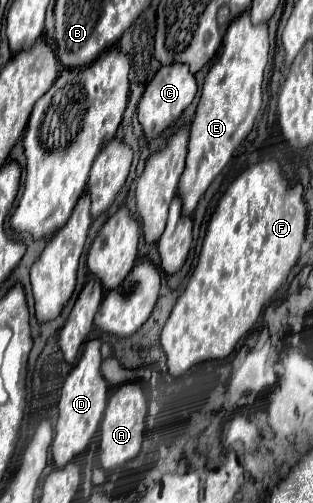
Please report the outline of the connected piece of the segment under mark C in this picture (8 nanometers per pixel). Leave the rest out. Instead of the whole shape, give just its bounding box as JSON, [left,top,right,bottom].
[138,63,198,137]

